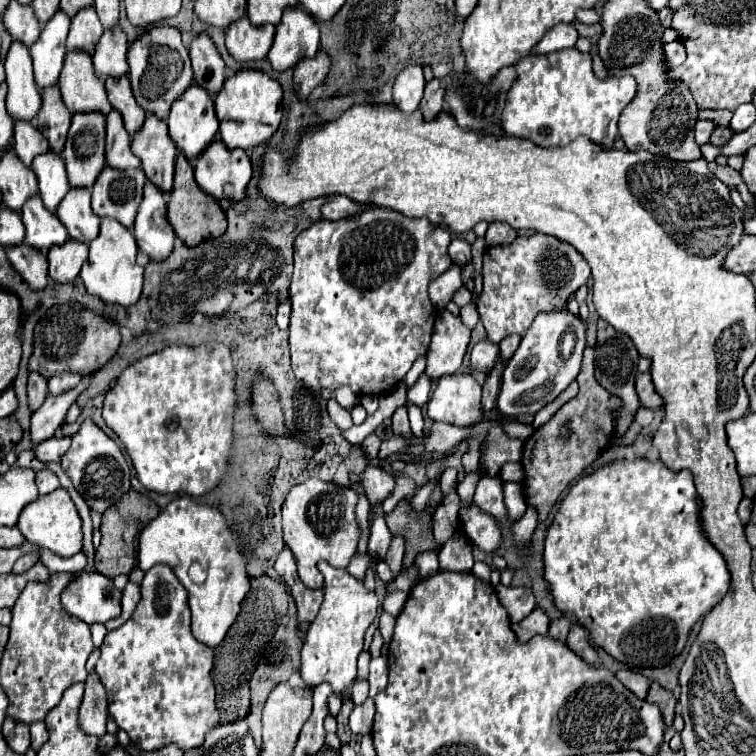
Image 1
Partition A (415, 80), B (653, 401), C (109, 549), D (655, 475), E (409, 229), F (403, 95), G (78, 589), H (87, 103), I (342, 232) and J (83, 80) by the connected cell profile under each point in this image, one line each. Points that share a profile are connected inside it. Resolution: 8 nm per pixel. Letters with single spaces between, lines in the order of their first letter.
A F
B
C
D
E I
G
H J

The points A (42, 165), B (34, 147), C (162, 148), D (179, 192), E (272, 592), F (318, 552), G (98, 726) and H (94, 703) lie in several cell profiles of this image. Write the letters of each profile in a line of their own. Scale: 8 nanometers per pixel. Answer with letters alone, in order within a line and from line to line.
A
B
C
D
E
F
G H

